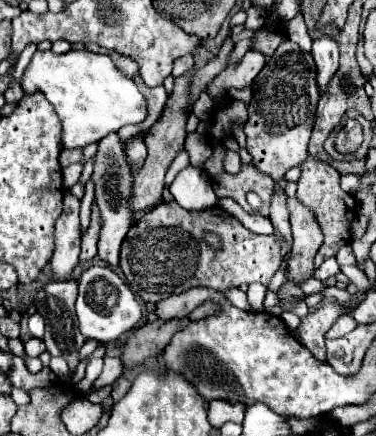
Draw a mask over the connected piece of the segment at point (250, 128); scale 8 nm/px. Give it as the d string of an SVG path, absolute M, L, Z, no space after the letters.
M286 39L280 43L280 47L274 51L272 57L266 59L266 65L262 67L262 71L258 73L258 77L252 83L252 91L254 97L248 105L248 123L244 125L244 133L246 133L246 149L254 159L256 169L260 169L262 173L268 173L272 179L282 179L284 173L290 167L300 165L306 159L306 145L310 139L310 131L314 127L314 119L316 119L316 105L320 99L320 87L316 81L316 63L312 59L310 53L298 53L292 51L296 49L296 45Z

